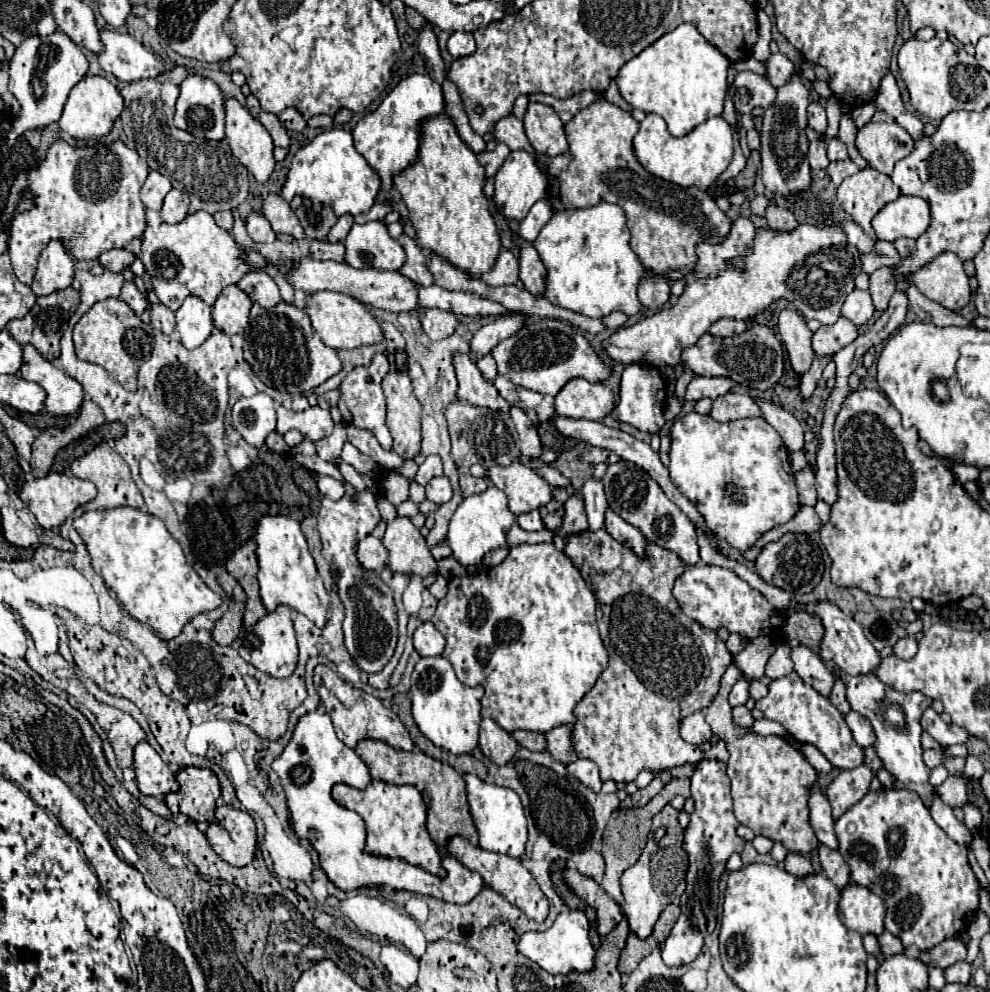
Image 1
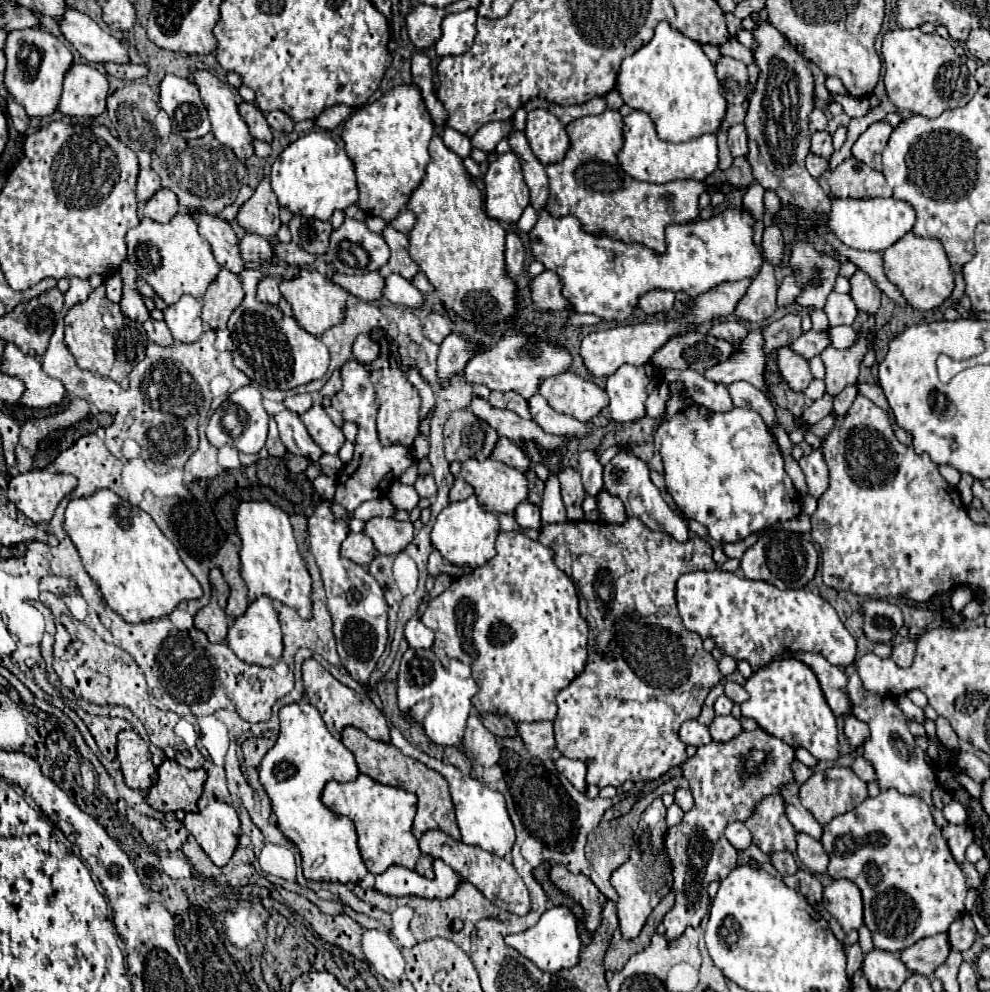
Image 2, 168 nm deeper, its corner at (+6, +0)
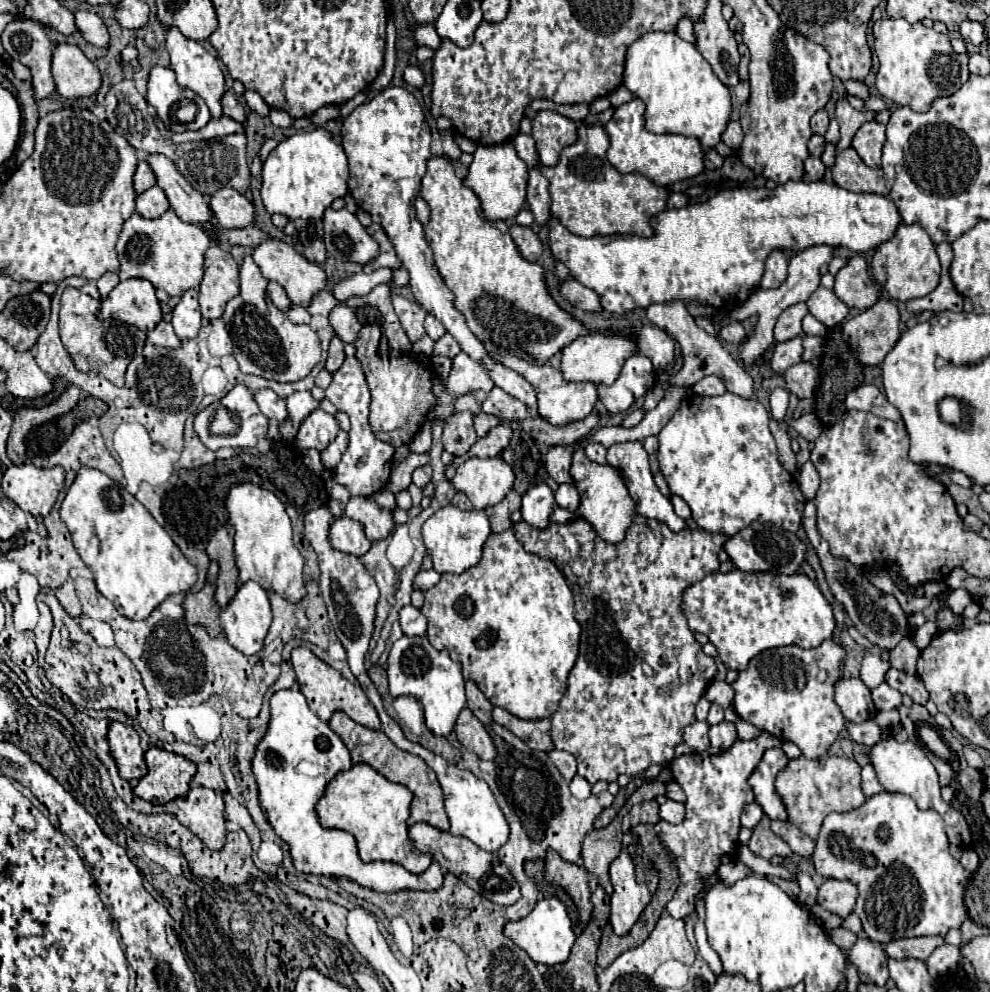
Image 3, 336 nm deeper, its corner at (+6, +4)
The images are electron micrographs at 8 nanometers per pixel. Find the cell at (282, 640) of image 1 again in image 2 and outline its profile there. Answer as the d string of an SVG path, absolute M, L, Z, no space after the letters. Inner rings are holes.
M258 597L252 601L246 609L244 615L236 617L236 621L228 627L228 637L226 637L228 647L236 653L238 659L250 663L250 665L260 665L260 667L274 667L280 657L282 657L282 631L278 623L278 613L272 607L272 601L268 597Z

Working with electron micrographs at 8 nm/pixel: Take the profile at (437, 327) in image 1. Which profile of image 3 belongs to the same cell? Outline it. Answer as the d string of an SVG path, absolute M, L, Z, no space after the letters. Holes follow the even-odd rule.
M426 315L426 321L424 321L424 329L426 329L426 333L434 339L434 341L438 341L444 333L446 333L446 327L444 327L444 323L440 321L440 319L436 319L434 315Z

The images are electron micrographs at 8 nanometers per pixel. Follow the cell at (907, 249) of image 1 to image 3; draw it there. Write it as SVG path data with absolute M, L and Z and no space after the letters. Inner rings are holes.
M900 225L896 235L882 243L872 257L872 273L894 301L910 301L932 293L940 283L940 261L932 239L920 225Z

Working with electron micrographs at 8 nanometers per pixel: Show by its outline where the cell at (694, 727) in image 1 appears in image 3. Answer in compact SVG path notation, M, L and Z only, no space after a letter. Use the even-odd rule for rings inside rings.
M694 721L684 729L684 741L690 745L694 751L706 751L710 747L708 739L708 729L710 725L706 721Z

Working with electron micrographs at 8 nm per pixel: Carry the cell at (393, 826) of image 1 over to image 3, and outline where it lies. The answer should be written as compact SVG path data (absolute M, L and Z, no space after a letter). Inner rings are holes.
M360 763L352 765L352 769L348 771L340 771L328 783L326 793L316 805L316 813L324 827L344 829L356 837L358 853L364 863L392 861L406 867L410 873L420 875L430 867L432 855L420 853L408 837L406 821L410 817L412 797L412 791L408 791L406 787L388 781L370 765Z

